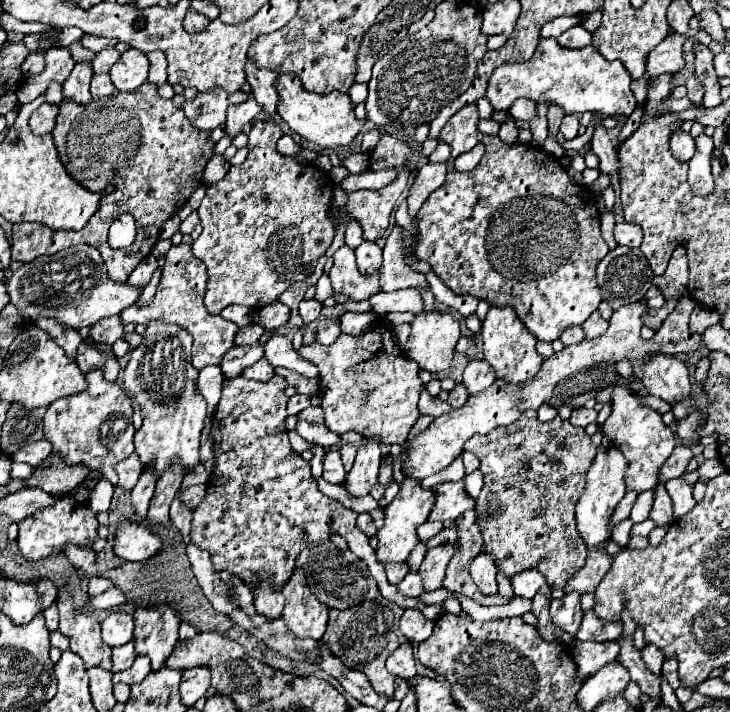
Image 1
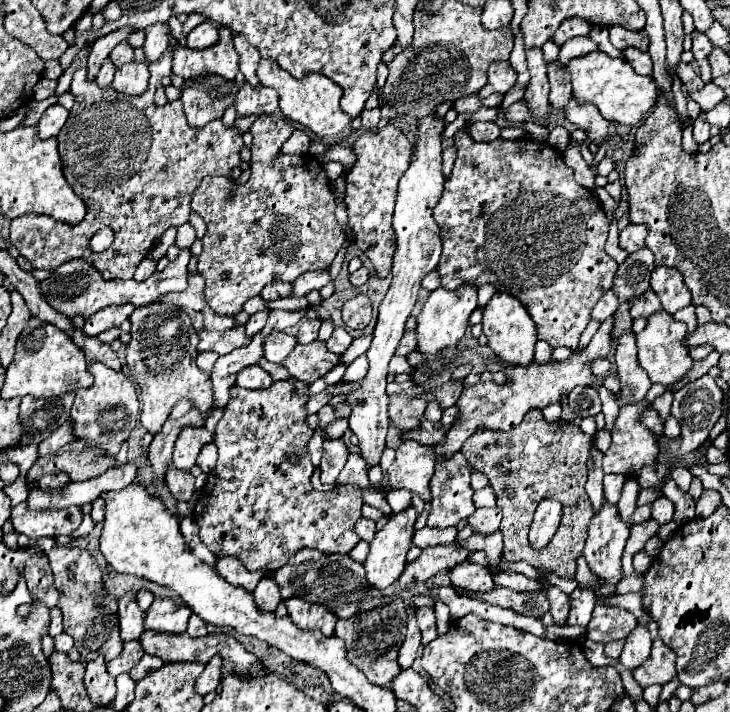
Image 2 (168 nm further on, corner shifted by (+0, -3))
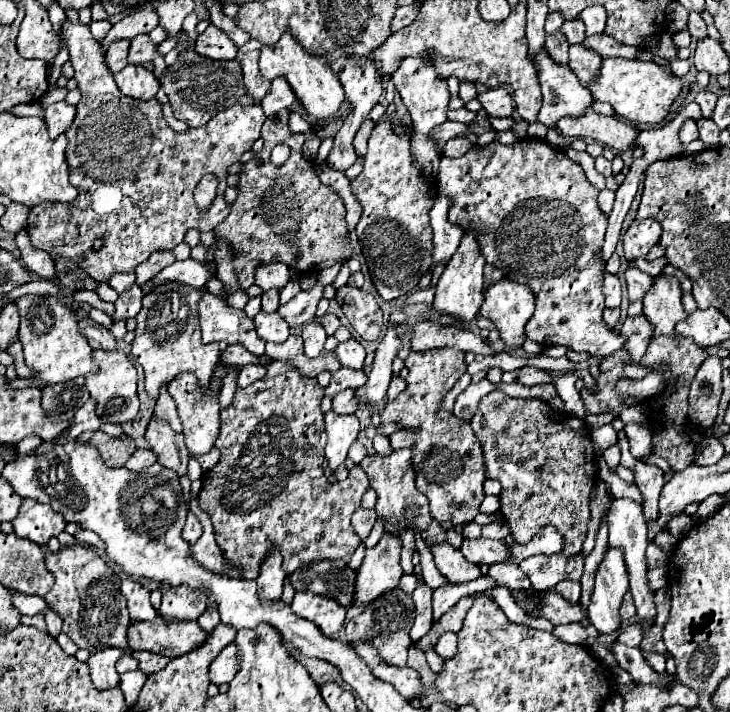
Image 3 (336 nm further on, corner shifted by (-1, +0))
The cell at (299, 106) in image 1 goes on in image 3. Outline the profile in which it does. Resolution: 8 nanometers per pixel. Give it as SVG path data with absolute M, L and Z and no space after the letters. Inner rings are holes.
M285 31L281 35L281 39L277 41L277 45L267 45L261 49L261 57L259 57L259 69L263 73L263 77L279 77L283 75L287 79L287 83L291 85L293 93L297 95L297 99L301 101L303 109L315 117L315 119L329 119L329 117L335 117L343 99L345 99L345 93L343 93L343 87L339 83L339 77L337 73L331 69L331 65L327 65L327 61L323 61L323 57L315 57L315 55L309 55L293 37L289 31Z

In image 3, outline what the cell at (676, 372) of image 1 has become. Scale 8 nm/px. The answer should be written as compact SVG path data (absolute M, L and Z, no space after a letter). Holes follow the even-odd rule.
M655 277L651 291L647 291L643 297L643 313L651 323L655 323L653 337L673 335L675 325L687 317L681 305L681 295L683 291L677 277Z

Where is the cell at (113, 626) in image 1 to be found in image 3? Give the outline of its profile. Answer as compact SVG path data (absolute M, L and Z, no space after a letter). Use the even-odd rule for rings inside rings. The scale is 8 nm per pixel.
M125 579L121 585L121 593L127 599L127 607L133 621L155 621L157 611L149 601L149 589L133 579Z

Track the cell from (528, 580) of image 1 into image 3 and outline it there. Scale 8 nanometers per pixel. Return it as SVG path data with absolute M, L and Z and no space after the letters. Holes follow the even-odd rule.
M491 565L489 577L493 577L501 587L511 591L527 591L531 587L529 577L517 565Z

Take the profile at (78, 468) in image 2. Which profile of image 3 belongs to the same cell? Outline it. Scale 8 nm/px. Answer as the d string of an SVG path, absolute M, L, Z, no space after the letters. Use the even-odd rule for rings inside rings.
M93 431L93 433L83 433L77 441L81 443L89 443L93 447L99 449L103 461L109 467L123 467L127 463L127 459L135 453L135 441L127 435L121 437L111 437L103 431Z

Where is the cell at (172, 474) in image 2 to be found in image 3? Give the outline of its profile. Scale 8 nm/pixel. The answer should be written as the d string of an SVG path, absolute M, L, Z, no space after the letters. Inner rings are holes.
M153 417L147 425L145 439L147 439L149 447L159 455L161 465L177 471L179 475L187 473L189 453L183 443L183 435L175 433L167 421Z

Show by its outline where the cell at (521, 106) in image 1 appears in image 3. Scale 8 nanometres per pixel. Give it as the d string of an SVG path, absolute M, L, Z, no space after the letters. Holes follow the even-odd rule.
M497 87L497 89L489 89L485 93L479 93L477 99L479 99L479 103L483 105L483 109L489 115L495 115L495 117L511 117L511 113L513 113L511 95L503 87Z

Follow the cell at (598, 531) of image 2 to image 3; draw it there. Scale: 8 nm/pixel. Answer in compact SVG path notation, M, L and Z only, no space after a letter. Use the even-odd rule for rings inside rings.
M609 547L605 559L599 565L595 577L595 591L587 607L591 625L601 633L619 631L623 621L619 617L619 605L623 595L629 591L629 577L623 563L623 551Z

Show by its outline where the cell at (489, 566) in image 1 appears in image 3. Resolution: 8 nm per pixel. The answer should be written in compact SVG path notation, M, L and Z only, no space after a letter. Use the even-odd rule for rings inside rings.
M437 543L431 547L435 565L443 577L447 577L449 583L463 583L473 581L481 575L479 567L475 563L469 563L459 549L453 549L449 543Z

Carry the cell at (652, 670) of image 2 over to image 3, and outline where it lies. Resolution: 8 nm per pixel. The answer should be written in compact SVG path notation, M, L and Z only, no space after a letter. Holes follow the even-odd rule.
M655 623L655 625L653 625L653 627L643 635L641 649L643 649L643 651L657 651L657 653L665 655L667 649L665 649L665 643L661 641L661 633L663 633L663 627Z

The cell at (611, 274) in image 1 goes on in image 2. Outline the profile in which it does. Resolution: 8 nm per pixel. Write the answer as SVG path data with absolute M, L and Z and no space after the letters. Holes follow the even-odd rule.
M648 248L628 254L628 258L618 266L612 282L614 292L618 292L618 300L632 302L634 298L644 296L644 292L650 288L652 270L654 270L654 256Z

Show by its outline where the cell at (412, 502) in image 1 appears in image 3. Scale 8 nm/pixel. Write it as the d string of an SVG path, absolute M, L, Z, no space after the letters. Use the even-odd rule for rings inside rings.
M385 533L375 547L365 551L365 559L357 569L355 607L365 607L385 591L391 591L399 585L399 579L403 575L399 553L401 541L389 533Z

